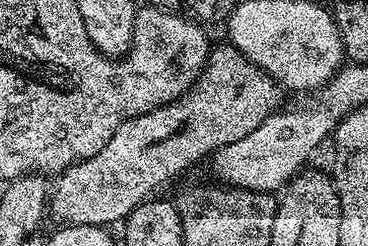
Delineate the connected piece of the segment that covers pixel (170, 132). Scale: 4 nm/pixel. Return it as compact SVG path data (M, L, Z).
M229 42L211 46L206 66L202 68L190 90L178 99L162 107L152 109L143 115L124 121L112 133L108 145L100 149L83 163L74 163L67 171L57 176L48 196L48 211L59 219L62 225L96 226L109 228L109 223L121 224L141 203L155 194L157 187L168 179L174 179L181 171L189 169L200 159L213 156L219 147L231 145L247 137L254 129L259 128L269 115L283 106L283 88L274 82L257 65L252 64Z

